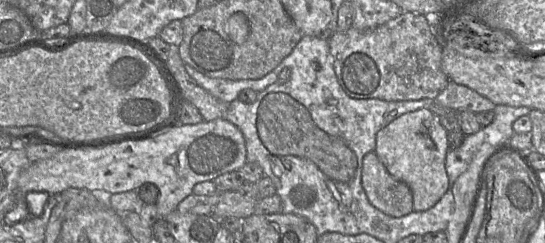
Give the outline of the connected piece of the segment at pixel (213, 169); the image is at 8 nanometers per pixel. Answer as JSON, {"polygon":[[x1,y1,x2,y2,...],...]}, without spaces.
{"polygon":[[219,118,213,121,203,120,202,122,198,124,192,124,192,125,179,124,178,126,174,128,168,129,164,133,161,133,152,138,142,140,142,141,126,141,126,142,106,146,100,149,59,150,53,157,32,162,24,171,22,171,18,179,17,189,23,195,27,195,28,192,31,192,31,193,28,193,28,195,25,198,27,202,30,200,29,197,31,196,31,194,34,197,44,196,45,198,47,198,48,195,60,194,62,191,69,188,87,189,89,191,104,190,109,192,110,194,115,194,115,193,121,193,121,192,126,192,130,190,136,190,145,183,152,183,152,184,155,184,159,189,159,199,156,205,157,205,160,218,164,219,168,214,170,214,172,211,177,209,181,201,183,201,187,196,193,193,193,187,197,183,204,182,204,181,213,181,216,177,218,177,221,174,224,174,230,171,238,171,246,162,247,162,246,144,245,144,245,139,242,132,240,131,238,127,236,127,234,124,232,124,228,120,224,118]]}

